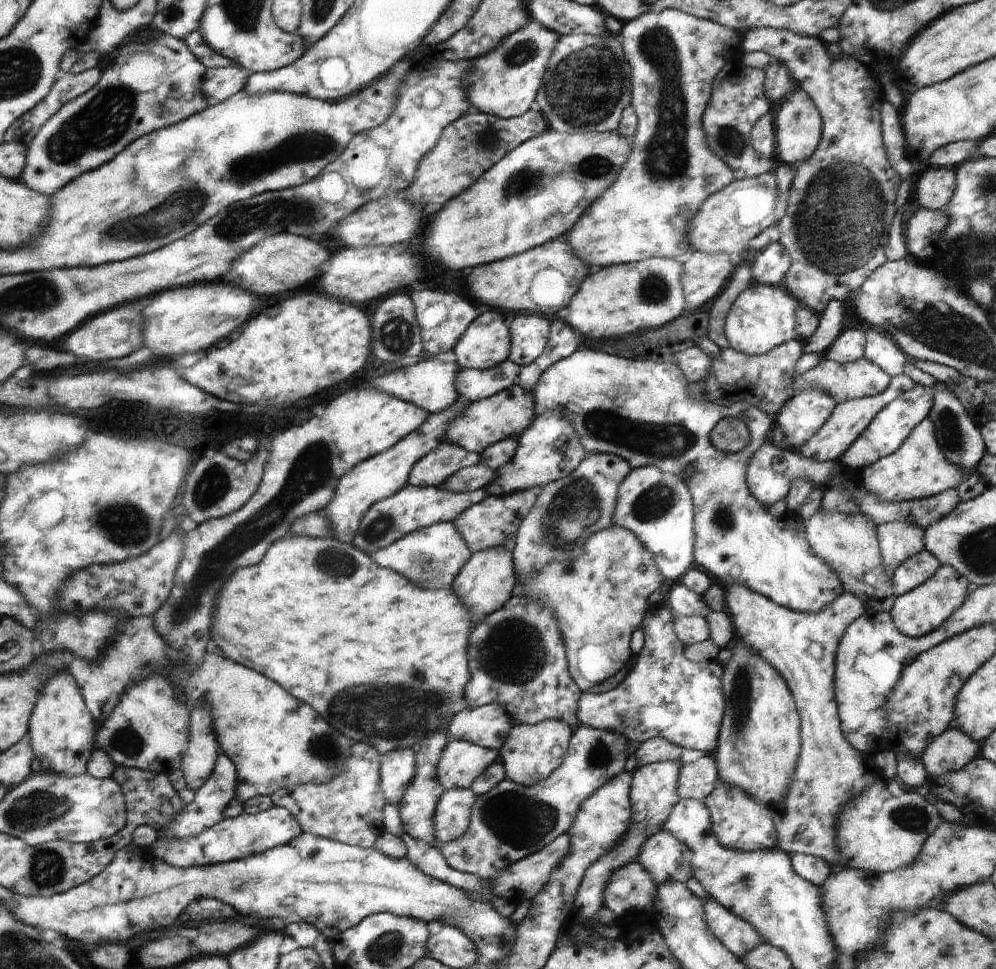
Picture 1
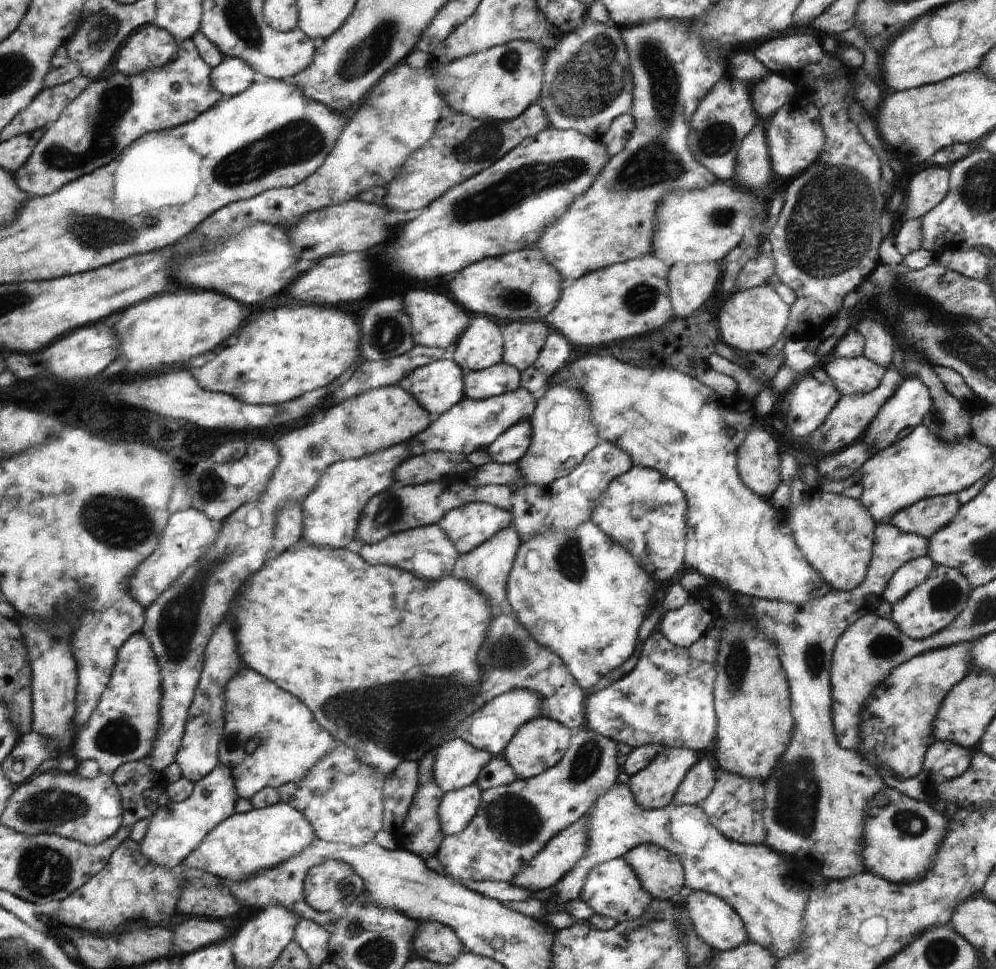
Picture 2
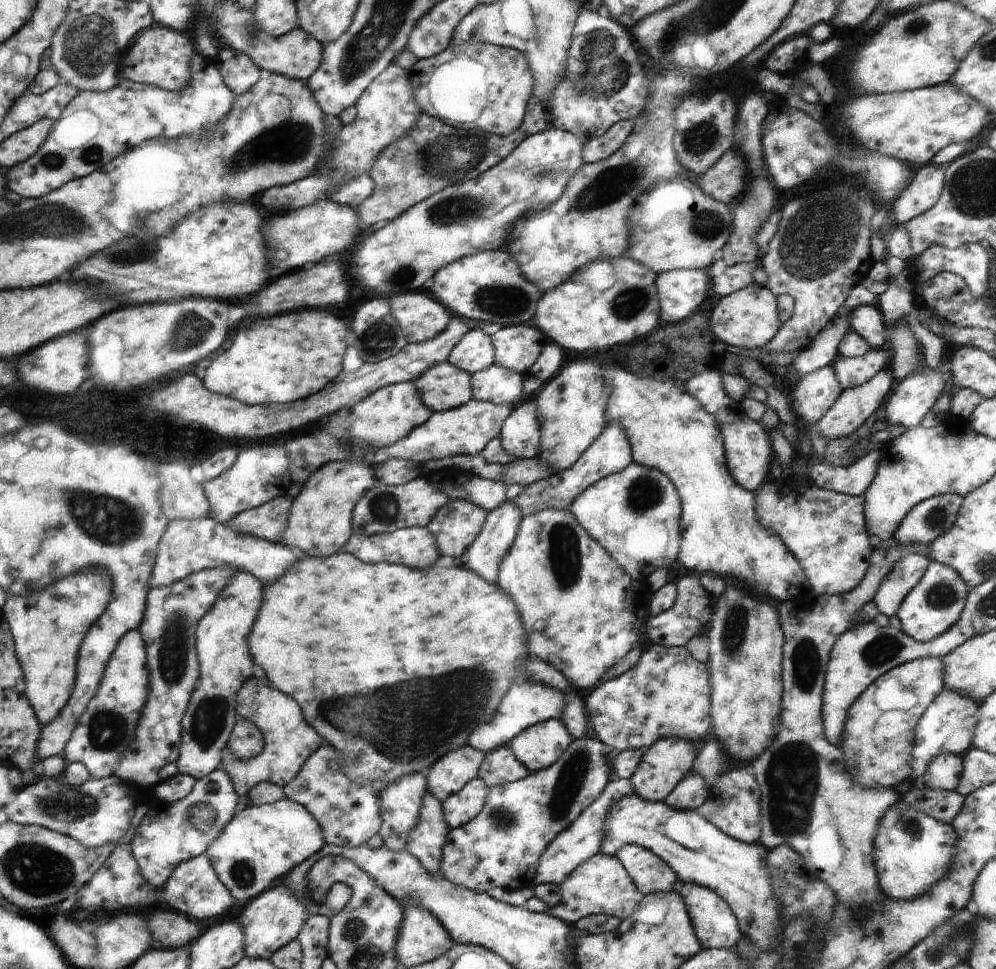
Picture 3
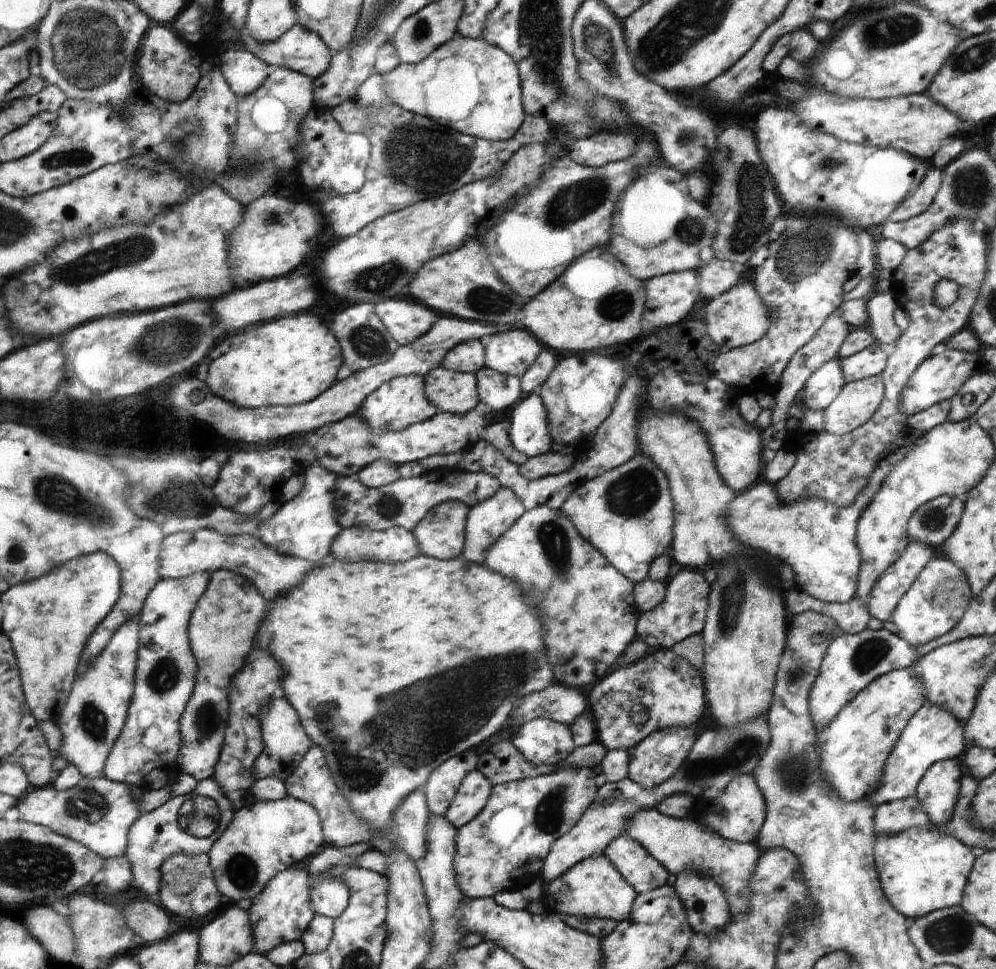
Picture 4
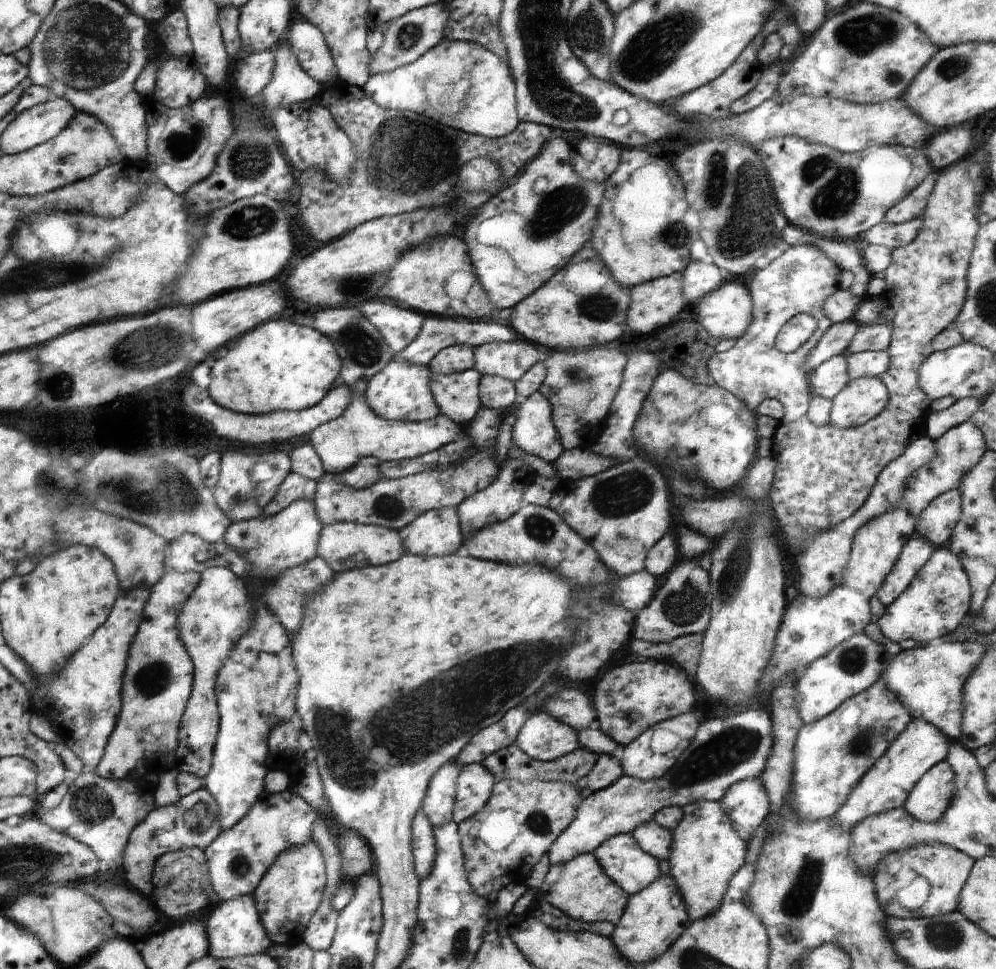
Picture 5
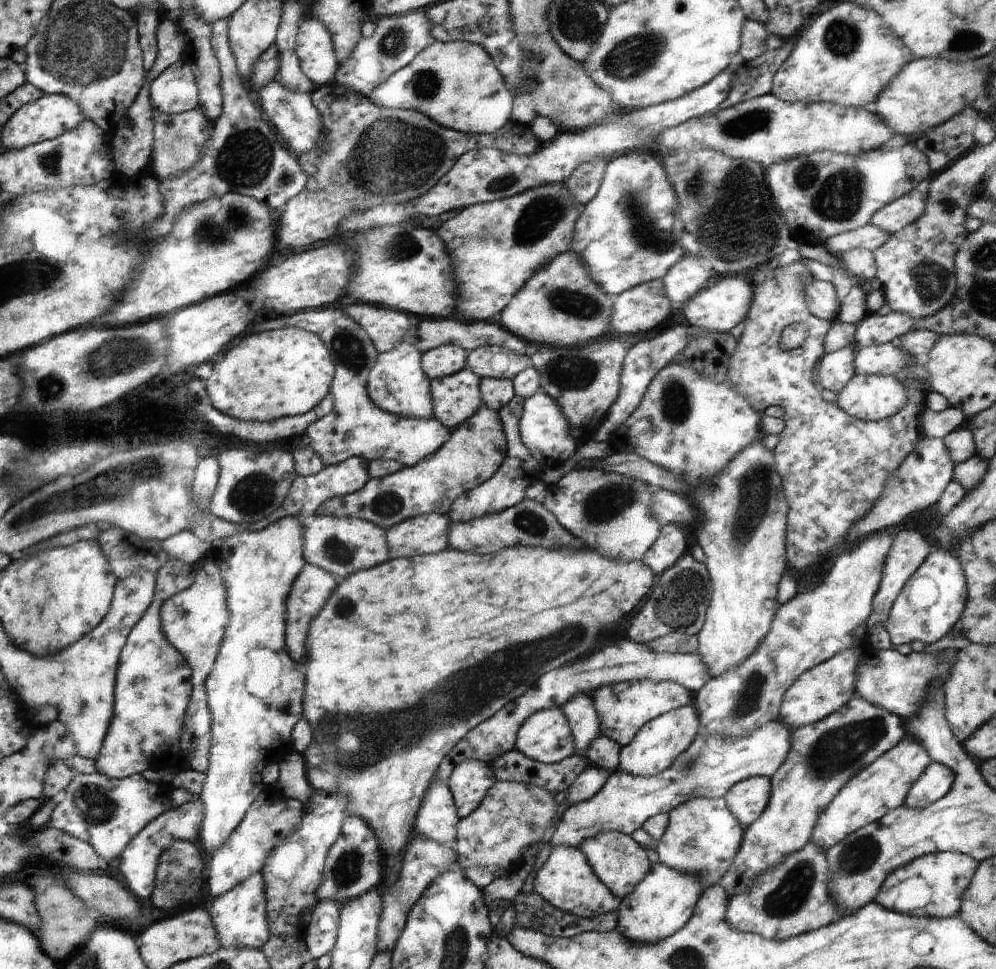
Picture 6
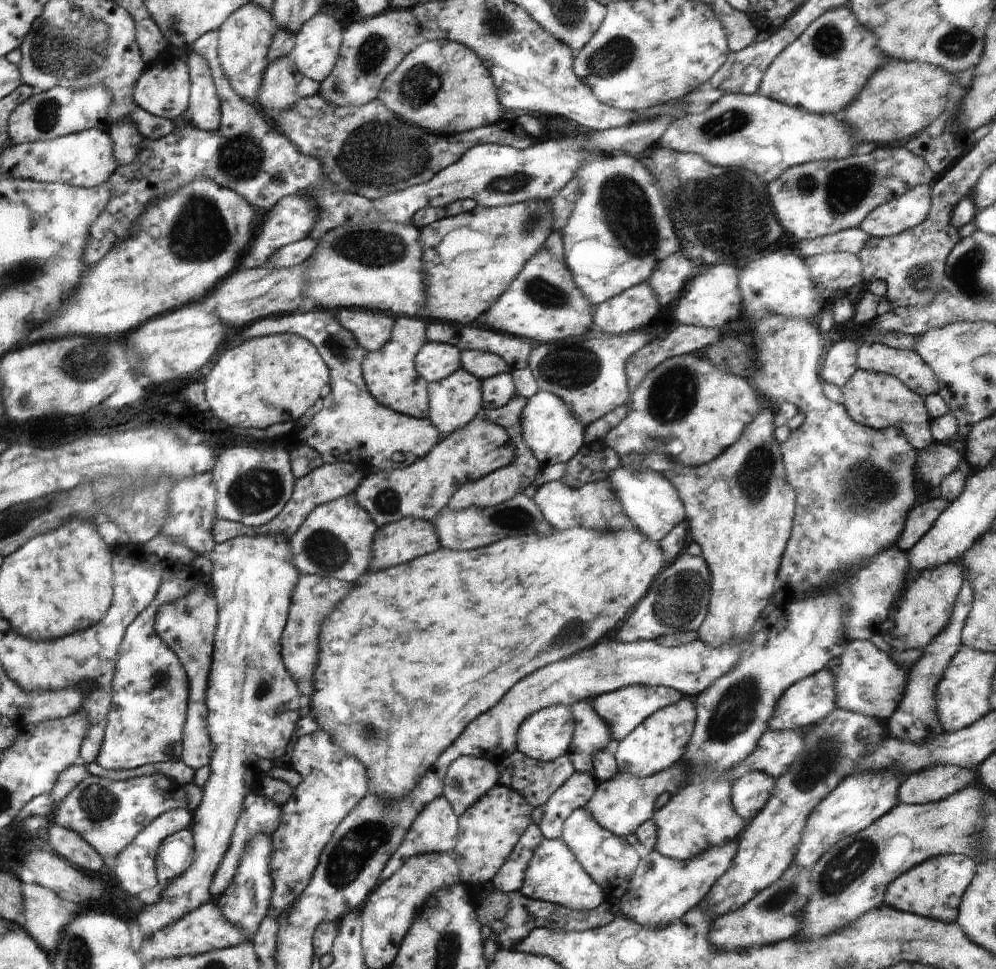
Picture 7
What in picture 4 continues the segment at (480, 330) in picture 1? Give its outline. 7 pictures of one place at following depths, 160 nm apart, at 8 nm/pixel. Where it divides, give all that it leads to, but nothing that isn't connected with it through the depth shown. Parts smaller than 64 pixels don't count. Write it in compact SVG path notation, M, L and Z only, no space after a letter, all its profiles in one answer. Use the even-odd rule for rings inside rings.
M479 340L464 342L446 354L442 368L476 375L484 367L484 346Z

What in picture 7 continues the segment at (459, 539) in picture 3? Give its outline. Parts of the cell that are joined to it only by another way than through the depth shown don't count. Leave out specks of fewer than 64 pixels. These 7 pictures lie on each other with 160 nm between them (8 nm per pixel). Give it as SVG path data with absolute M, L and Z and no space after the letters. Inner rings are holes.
M404 517L388 525L381 526L374 533L372 543L373 557L369 572L388 570L390 567L413 561L426 553L433 553L441 548L440 538L432 522L426 519Z

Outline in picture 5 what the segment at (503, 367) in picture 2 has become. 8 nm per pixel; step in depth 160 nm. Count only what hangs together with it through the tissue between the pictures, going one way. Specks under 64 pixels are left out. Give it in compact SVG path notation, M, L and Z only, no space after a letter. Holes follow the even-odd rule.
M482 375L479 383L480 401L485 408L506 410L516 401L515 382L504 378Z

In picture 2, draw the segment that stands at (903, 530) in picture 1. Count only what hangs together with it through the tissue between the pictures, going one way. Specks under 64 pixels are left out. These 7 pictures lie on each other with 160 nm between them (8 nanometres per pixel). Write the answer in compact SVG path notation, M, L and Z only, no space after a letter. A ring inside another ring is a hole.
M878 523L872 559L866 570L865 580L855 590L832 589L818 601L794 605L783 601L770 601L745 595L733 595L733 602L757 621L759 630L777 647L778 657L789 685L790 714L794 728L784 754L778 758L772 774L762 783L765 790L763 824L765 844L786 858L801 859L812 856L820 862L826 880L844 880L864 872L862 863L862 841L864 824L869 808L878 795L887 788L880 772L870 766L858 751L842 749L836 742L832 724L832 686L830 670L838 638L862 616L874 613L876 604L883 600L883 593L890 578L909 561L928 555L928 539L918 534L901 532L889 523Z

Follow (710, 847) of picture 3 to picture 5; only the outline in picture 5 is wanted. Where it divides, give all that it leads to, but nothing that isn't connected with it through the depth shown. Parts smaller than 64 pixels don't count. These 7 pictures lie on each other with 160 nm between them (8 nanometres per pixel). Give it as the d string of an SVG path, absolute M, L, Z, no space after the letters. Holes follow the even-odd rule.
M654 820L644 822L631 833L636 840L638 846L658 860L668 860L670 858L670 850L672 850L672 831L660 824L656 824Z

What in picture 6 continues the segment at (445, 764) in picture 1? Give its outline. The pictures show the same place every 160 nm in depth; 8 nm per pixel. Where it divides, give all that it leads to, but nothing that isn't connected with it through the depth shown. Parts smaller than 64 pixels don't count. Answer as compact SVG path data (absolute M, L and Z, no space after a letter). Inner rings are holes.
M449 779L434 780L417 814L414 835L434 839L434 842L442 843L443 846L451 846L457 836L458 824L460 824L460 815L458 815L457 805L449 786Z

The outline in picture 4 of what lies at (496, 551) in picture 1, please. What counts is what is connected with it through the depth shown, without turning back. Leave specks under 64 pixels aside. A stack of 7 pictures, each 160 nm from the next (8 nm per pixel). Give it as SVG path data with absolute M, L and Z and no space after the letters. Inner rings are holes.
M506 486L501 488L490 498L474 504L469 508L469 517L466 522L465 547L462 550L462 557L468 562L483 564L484 552L490 547L490 544L506 533L506 530L527 512L520 501L520 498Z

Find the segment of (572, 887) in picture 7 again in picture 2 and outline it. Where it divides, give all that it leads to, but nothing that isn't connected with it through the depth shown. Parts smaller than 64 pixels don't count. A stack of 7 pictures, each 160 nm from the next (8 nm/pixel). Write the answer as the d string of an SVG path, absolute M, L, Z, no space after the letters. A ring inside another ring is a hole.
M619 857L595 866L585 879L580 899L598 915L609 917L618 924L638 919L645 914L653 897L642 888L626 860Z

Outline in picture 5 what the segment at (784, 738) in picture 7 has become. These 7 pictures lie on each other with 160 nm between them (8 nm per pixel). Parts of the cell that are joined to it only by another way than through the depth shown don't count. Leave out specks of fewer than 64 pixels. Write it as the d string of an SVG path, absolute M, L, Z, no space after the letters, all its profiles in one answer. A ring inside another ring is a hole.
M758 708L737 709L732 716L702 722L690 745L661 778L640 780L623 774L614 784L584 798L576 808L574 820L554 840L547 853L550 865L564 864L577 854L594 852L608 838L634 832L644 822L650 822L662 808L682 808L700 799L721 802L730 786L745 779L758 778L764 772L774 746L772 730L769 712Z

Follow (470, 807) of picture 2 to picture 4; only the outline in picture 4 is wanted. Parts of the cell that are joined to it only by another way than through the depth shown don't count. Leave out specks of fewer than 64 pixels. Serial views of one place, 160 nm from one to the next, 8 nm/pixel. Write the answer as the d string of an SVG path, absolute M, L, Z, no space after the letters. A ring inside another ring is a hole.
M479 772L470 773L461 783L457 797L445 814L445 818L460 829L476 818L491 795L491 783Z

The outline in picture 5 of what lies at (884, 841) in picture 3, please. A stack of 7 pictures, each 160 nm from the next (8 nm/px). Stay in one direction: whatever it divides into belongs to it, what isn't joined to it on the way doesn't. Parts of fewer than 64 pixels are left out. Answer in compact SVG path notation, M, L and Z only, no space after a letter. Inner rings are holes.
M918 844L888 854L876 864L873 882L880 908L888 917L916 919L944 916L959 910L960 894L972 871L974 860L944 844Z

